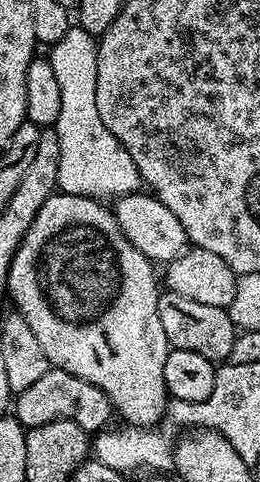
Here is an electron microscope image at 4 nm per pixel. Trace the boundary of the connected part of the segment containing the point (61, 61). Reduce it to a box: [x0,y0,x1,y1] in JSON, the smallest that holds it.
[49,25,138,196]

